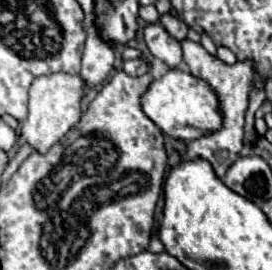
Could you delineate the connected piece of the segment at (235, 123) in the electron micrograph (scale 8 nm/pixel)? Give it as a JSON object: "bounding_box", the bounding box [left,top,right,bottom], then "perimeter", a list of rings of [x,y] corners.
{"bounding_box":[181,39,255,179],"perimeter":[[[185,39],[181,43],[183,47],[183,61],[189,67],[189,73],[197,79],[203,79],[217,95],[219,99],[219,109],[221,109],[221,117],[223,117],[223,125],[221,129],[199,137],[195,141],[189,141],[185,145],[185,151],[181,153],[181,157],[185,161],[193,161],[197,157],[203,157],[205,161],[209,161],[217,173],[217,177],[221,179],[225,175],[225,171],[229,169],[229,165],[239,157],[239,151],[243,147],[243,117],[247,111],[247,101],[249,101],[249,91],[251,91],[251,83],[255,77],[255,69],[251,61],[237,61],[235,65],[225,65],[223,61],[211,57],[199,43],[193,43],[189,39]]]}

